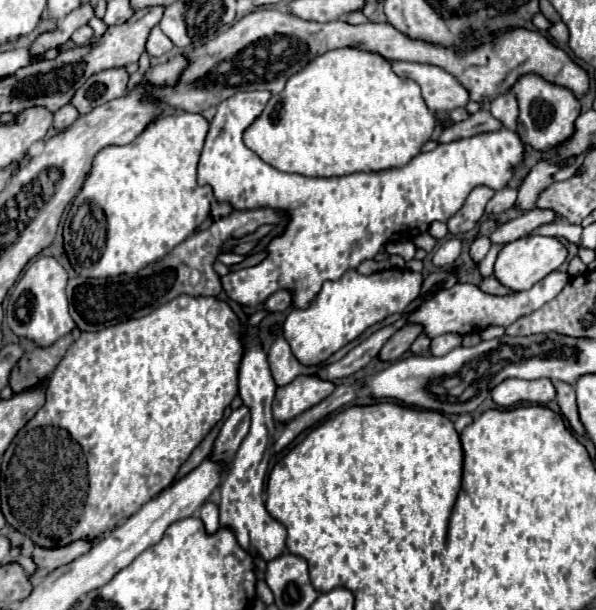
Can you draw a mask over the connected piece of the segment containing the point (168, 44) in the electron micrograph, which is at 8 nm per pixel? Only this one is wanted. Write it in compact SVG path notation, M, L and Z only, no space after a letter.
M154 27L152 33L150 33L150 37L148 37L148 43L146 43L148 55L160 57L160 55L168 53L172 47L174 47L174 43L160 31L160 27Z

